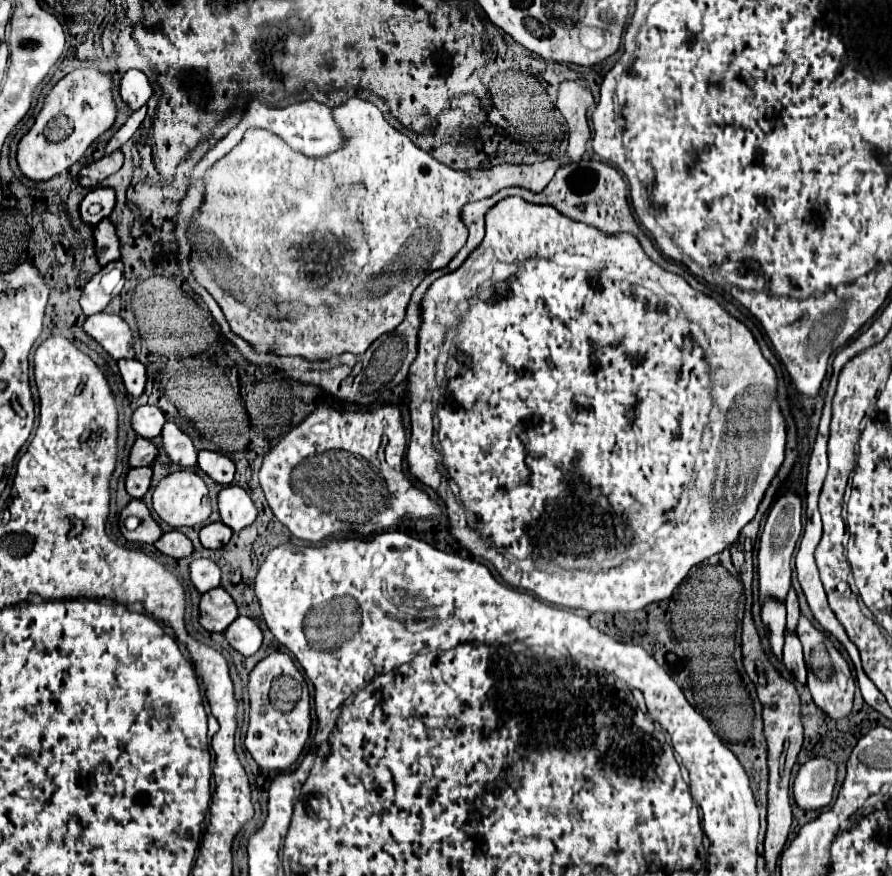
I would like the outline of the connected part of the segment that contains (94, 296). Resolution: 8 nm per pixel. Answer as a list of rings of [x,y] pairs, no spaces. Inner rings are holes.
[[[97,273],[83,289],[83,295],[81,295],[81,309],[83,313],[89,317],[89,315],[95,315],[99,311],[105,311],[105,307],[111,303],[113,295],[107,295],[101,291],[101,277],[103,273]]]

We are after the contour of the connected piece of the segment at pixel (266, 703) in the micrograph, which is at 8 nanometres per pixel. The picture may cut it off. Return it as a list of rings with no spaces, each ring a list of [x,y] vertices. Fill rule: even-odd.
[[[275,651],[271,655],[267,655],[265,659],[261,659],[255,665],[255,669],[249,673],[251,713],[249,713],[249,729],[247,729],[247,737],[245,737],[245,747],[261,769],[287,771],[297,761],[297,757],[301,755],[301,751],[309,739],[309,733],[311,733],[311,696],[305,682],[305,677],[299,673],[293,659],[281,651]],[[277,675],[291,675],[302,685],[302,697],[295,705],[295,709],[289,713],[281,713],[271,706],[269,691],[271,681]]]

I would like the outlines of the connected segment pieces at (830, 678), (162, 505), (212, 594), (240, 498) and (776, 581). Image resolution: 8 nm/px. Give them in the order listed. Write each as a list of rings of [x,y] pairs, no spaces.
[[[805,615],[799,617],[797,637],[803,643],[803,653],[805,653],[805,663],[807,663],[807,687],[813,695],[813,701],[827,715],[831,715],[835,719],[845,717],[851,711],[853,693],[855,693],[855,683],[853,683],[847,661],[843,659],[841,651],[831,643],[831,639],[823,631],[817,631]]]
[[[181,469],[175,471],[171,475],[167,475],[153,491],[153,509],[157,511],[157,515],[169,523],[171,527],[179,529],[183,525],[201,525],[207,521],[207,517],[211,515],[211,507],[203,505],[203,497],[207,497],[207,485],[205,481],[189,469]]]
[[[215,587],[207,593],[203,593],[199,611],[201,611],[199,623],[207,631],[225,631],[239,615],[237,603],[223,587]]]
[[[229,485],[219,491],[219,513],[221,513],[221,521],[233,531],[241,531],[253,525],[259,515],[247,491],[237,485]]]
[[[787,489],[783,495],[777,497],[777,501],[773,503],[767,523],[763,527],[761,533],[761,543],[759,543],[759,593],[761,593],[761,601],[765,597],[777,597],[777,599],[785,599],[789,587],[791,587],[791,555],[795,551],[795,543],[801,535],[801,511],[803,511],[803,503],[801,497]]]

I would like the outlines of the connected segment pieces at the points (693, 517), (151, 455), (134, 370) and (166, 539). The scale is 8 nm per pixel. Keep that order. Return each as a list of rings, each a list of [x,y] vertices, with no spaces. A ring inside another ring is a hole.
[[[507,197],[507,199],[501,199],[495,207],[491,207],[491,209],[487,211],[487,215],[485,215],[485,227],[487,227],[485,239],[483,239],[481,245],[471,253],[471,257],[467,257],[467,261],[465,261],[457,271],[439,277],[439,279],[431,285],[431,289],[427,291],[427,295],[425,295],[425,299],[423,299],[423,325],[421,325],[421,331],[419,331],[419,355],[417,355],[415,363],[413,363],[411,369],[409,369],[409,395],[411,395],[409,411],[413,413],[411,441],[409,441],[409,449],[407,449],[409,471],[411,471],[419,481],[423,481],[425,485],[433,487],[433,489],[437,491],[437,495],[445,501],[453,537],[455,537],[463,547],[467,547],[473,555],[491,561],[491,563],[495,565],[495,569],[503,575],[503,579],[505,579],[509,585],[513,585],[513,587],[517,587],[517,589],[527,589],[527,591],[531,591],[531,593],[535,593],[535,597],[539,599],[541,603],[546,601],[547,605],[553,605],[553,607],[559,607],[557,605],[561,605],[561,609],[569,609],[569,611],[573,612],[585,609],[585,611],[589,611],[589,613],[595,613],[595,611],[603,611],[603,613],[627,613],[627,611],[639,611],[639,609],[643,609],[645,605],[649,605],[649,603],[653,603],[653,601],[667,599],[667,597],[671,597],[671,593],[677,589],[677,585],[685,579],[685,575],[689,573],[689,569],[691,569],[693,565],[705,561],[705,559],[711,557],[711,555],[721,553],[723,549],[727,549],[727,547],[739,537],[739,531],[743,529],[743,525],[747,525],[747,523],[755,517],[757,505],[761,503],[761,499],[763,499],[763,495],[765,495],[765,489],[769,487],[771,479],[775,477],[779,465],[783,463],[785,419],[783,419],[783,415],[781,415],[781,411],[779,411],[779,405],[777,405],[777,377],[775,377],[775,371],[773,371],[773,367],[769,365],[769,361],[761,355],[761,349],[759,349],[759,345],[757,345],[753,333],[751,333],[741,321],[737,321],[735,317],[731,317],[715,299],[703,295],[701,291],[695,291],[683,277],[679,277],[679,275],[675,275],[675,273],[669,273],[669,271],[663,271],[659,265],[655,265],[655,263],[645,255],[645,251],[641,249],[639,241],[637,241],[633,235],[629,235],[629,233],[607,235],[607,233],[601,233],[599,229],[593,229],[593,227],[589,227],[589,225],[583,225],[583,223],[577,223],[577,221],[567,219],[565,215],[561,215],[561,213],[559,213],[555,207],[551,207],[551,205],[527,203],[527,201],[521,199],[521,197]],[[475,285],[479,285],[479,287],[477,287],[479,295],[477,295],[477,301],[469,305],[467,297],[471,297],[471,293],[475,293]],[[463,309],[467,309],[467,311],[465,311],[461,323],[459,323],[459,327],[457,327],[457,331],[455,331],[453,351],[451,351],[451,357],[449,357],[447,369],[445,369],[445,371],[447,371],[447,385],[445,385],[447,395],[441,397],[439,413],[437,413],[437,415],[439,415],[439,421],[441,421],[441,425],[439,425],[439,441],[441,441],[441,447],[443,447],[443,463],[445,463],[445,469],[447,469],[449,477],[459,485],[461,501],[463,501],[465,509],[467,509],[467,511],[471,513],[471,517],[475,517],[477,523],[483,527],[483,529],[481,529],[481,535],[483,535],[483,537],[491,537],[493,545],[495,545],[497,549],[501,549],[503,553],[507,553],[509,557],[503,557],[503,553],[499,553],[497,549],[491,549],[491,545],[483,545],[483,537],[479,537],[479,533],[471,533],[471,529],[467,529],[467,521],[463,521],[463,505],[456,499],[456,496],[453,495],[447,477],[441,475],[441,473],[437,471],[437,467],[439,467],[439,451],[433,447],[433,441],[431,441],[431,437],[433,437],[433,433],[435,433],[435,427],[433,427],[433,405],[431,405],[431,397],[433,397],[433,389],[435,389],[435,357],[439,357],[439,349],[443,347],[443,337],[447,337],[447,329],[451,329],[451,325],[455,325],[455,321],[459,321],[459,313],[463,313]],[[681,498],[689,498],[687,507],[685,507],[685,512],[681,515],[681,519],[677,519],[677,523],[675,523],[675,521],[671,523],[671,519],[673,519],[673,509],[675,509],[675,505],[679,503],[679,499]]]
[[[139,437],[131,449],[131,455],[129,455],[129,465],[131,467],[149,467],[153,465],[153,461],[157,459],[157,445],[151,441],[151,439],[143,439]]]
[[[121,359],[117,361],[119,365],[119,371],[121,371],[121,377],[123,377],[123,383],[125,383],[125,389],[133,395],[133,397],[141,397],[143,391],[145,391],[145,385],[147,385],[147,369],[141,361],[137,359]]]
[[[179,531],[163,533],[163,537],[155,543],[155,547],[157,547],[161,553],[165,553],[165,555],[169,555],[169,557],[175,557],[175,559],[191,557],[191,553],[195,551],[191,539],[185,537],[183,533],[179,533]]]

